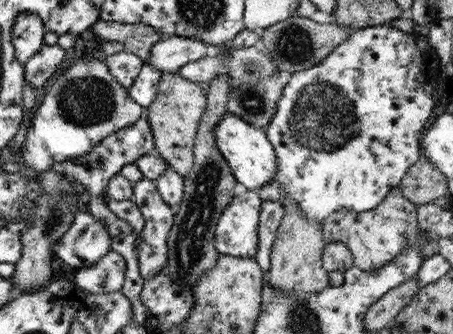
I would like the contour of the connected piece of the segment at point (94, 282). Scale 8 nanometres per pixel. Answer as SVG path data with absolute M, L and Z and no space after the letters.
M109 249L95 267L75 272L75 282L93 294L115 292L121 290L124 284L124 266L123 256Z

